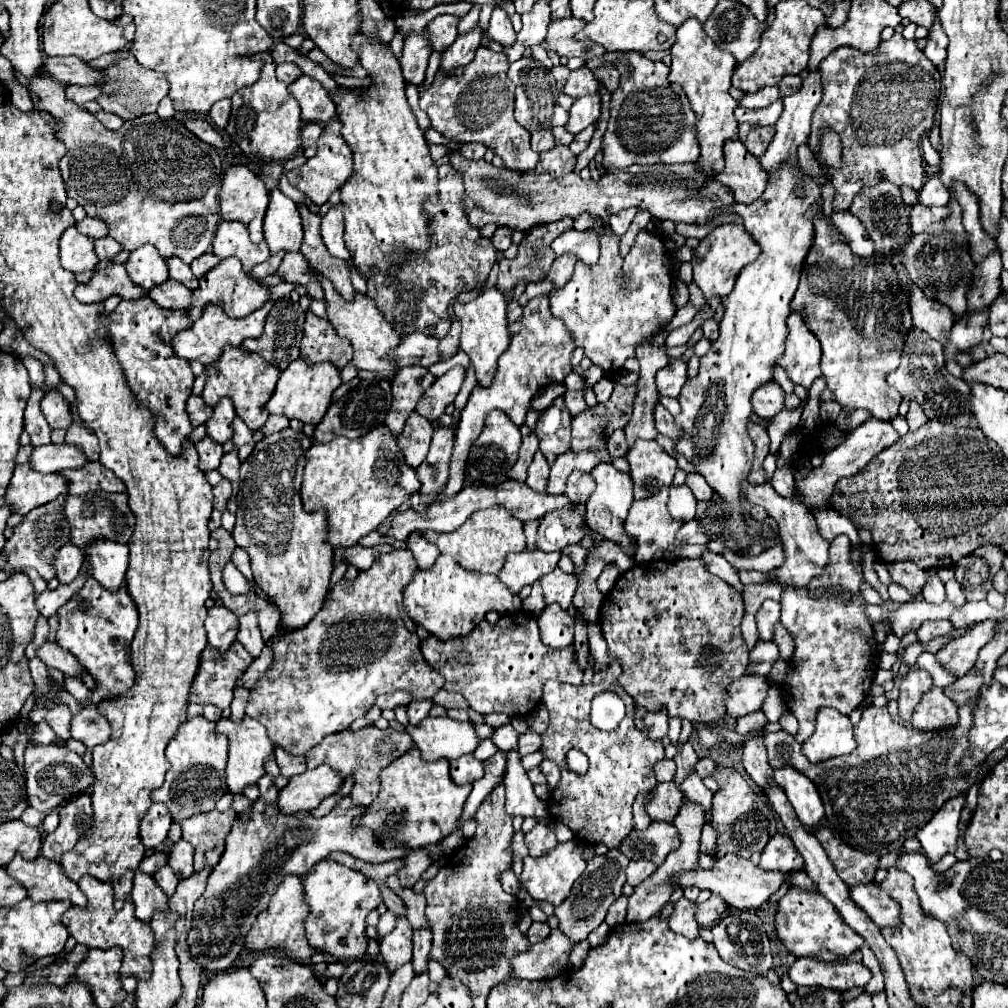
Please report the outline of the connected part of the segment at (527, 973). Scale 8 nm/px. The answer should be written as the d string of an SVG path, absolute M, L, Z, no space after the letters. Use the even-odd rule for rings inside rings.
M552 929L548 939L532 945L526 953L512 959L512 977L518 979L548 979L558 977L568 967L574 941L560 929Z

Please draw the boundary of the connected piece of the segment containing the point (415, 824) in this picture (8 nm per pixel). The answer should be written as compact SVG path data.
M414 747L406 751L402 757L392 761L388 767L382 769L380 773L380 791L372 805L362 813L360 825L372 829L376 841L384 847L408 847L408 849L418 849L424 845L434 845L438 843L446 833L452 833L456 829L464 801L468 799L468 793L472 791L472 785L456 785L450 781L450 767L446 759L438 761L424 761L420 757L420 751Z

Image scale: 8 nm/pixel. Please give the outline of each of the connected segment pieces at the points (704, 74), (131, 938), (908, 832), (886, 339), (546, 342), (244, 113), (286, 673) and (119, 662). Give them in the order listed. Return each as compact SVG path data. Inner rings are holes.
M690 17L676 29L676 41L670 49L672 65L670 65L670 79L680 83L694 113L698 115L698 141L700 141L700 159L696 165L706 173L714 175L724 171L724 155L722 145L726 139L738 139L738 123L734 119L736 101L728 93L732 83L732 71L736 67L736 59L732 53L722 51L704 31L704 25Z
M84 875L80 881L78 881L80 889L86 893L88 897L88 905L86 909L80 909L80 907L70 907L62 921L64 925L68 927L68 933L82 945L88 945L88 947L100 947L100 949L108 949L112 945L118 945L124 949L124 961L122 961L122 977L128 977L128 975L136 975L138 979L144 979L148 977L148 955L152 953L154 949L154 929L150 927L150 923L146 921L140 921L136 915L134 915L134 903L130 897L124 899L124 905L122 909L114 909L114 891L112 891L112 883L104 883L104 881L98 881L96 877L90 877L90 875Z
M974 697L966 705L958 709L958 723L952 727L944 729L934 729L934 731L918 731L914 727L904 727L902 723L892 721L888 707L876 707L868 705L862 711L860 723L854 727L856 731L856 741L858 747L850 755L840 755L822 763L812 765L804 755L802 755L802 745L794 739L794 735L786 731L776 731L776 733L764 733L764 745L768 751L768 763L774 769L780 767L792 767L800 773L804 773L808 779L814 781L814 785L820 791L824 809L826 809L826 819L828 827L842 837L844 843L848 843L854 849L868 851L868 853L900 853L902 843L908 837L914 837L930 819L932 815L952 797L964 795L974 783L982 781L988 775L988 761L972 769L972 773L962 775L960 773L960 761L964 751L968 749L968 729L972 729L972 709L978 705L980 697Z
M820 199L820 203L814 203L814 205L808 209L806 217L812 219L816 233L814 233L814 243L812 243L812 247L810 247L806 259L804 259L802 271L800 271L800 285L798 285L798 291L796 291L794 299L792 299L792 311L800 311L800 313L802 313L802 319L804 319L804 323L806 323L806 327L808 327L808 329L818 337L818 341L822 343L822 363L820 363L820 367L822 367L822 377L826 379L826 387L834 393L834 401L842 407L842 411L844 411L846 415L850 415L850 413L856 411L856 409L866 409L866 411L870 411L870 415L872 415L874 419L892 421L892 419L898 415L898 407L900 407L902 397L900 397L898 391L894 391L894 389L886 383L886 377L888 377L890 371L894 371L894 369L900 365L900 355L902 355L904 339L906 339L908 329L912 327L912 317L910 317L910 309L908 309L908 297L906 297L906 293L900 289L896 271L894 271L894 267L892 267L890 263L878 263L878 261L874 261L872 257L862 259L862 257L854 255L846 243L838 241L838 237L836 237L836 231L838 231L838 229L836 229L834 223L830 221L830 217L824 215L824 211L822 211L822 199Z
M548 295L530 299L530 303L524 307L522 319L524 319L524 327L518 335L512 337L510 347L500 355L498 371L496 371L492 385L488 385L488 387L476 385L466 407L462 409L456 437L454 437L454 451L452 451L452 459L450 459L448 483L438 493L438 497L436 497L438 501L458 495L460 489L464 487L464 467L466 467L468 451L470 451L472 443L478 439L478 435L482 433L484 419L492 409L504 411L520 427L524 423L526 411L528 411L534 395L552 383L562 383L564 377L572 371L570 355L576 349L576 345L572 345L572 337L568 337L568 329L564 329L564 323L560 323L560 321L556 321L556 317L552 317L550 305L548 305Z
M268 52L260 53L264 67L260 79L236 91L232 95L232 115L224 129L224 133L242 149L242 153L258 163L276 163L282 159L290 159L292 155L300 153L300 131L302 131L302 117L298 101L288 91L288 85L278 81L274 75L276 63Z
M394 549L392 553L380 555L374 565L368 571L360 571L354 581L340 579L308 627L290 631L274 643L272 669L268 669L260 679L260 685L250 691L246 707L246 715L266 725L274 745L284 747L292 755L306 755L306 751L326 735L340 733L348 729L354 719L364 717L378 695L406 691L414 701L422 701L432 699L434 693L442 689L444 679L440 679L440 675L424 661L416 623L408 617L402 603L402 591L416 571L418 565L410 549Z
M88 577L84 587L58 609L58 619L60 625L56 631L55 642L76 657L80 657L88 673L98 683L92 701L100 703L102 699L108 697L108 693L120 695L132 687L134 669L130 663L130 643L138 627L138 609L134 599L128 593L126 583L118 591L108 591L94 577ZM82 599L90 603L88 613L78 611L78 603Z

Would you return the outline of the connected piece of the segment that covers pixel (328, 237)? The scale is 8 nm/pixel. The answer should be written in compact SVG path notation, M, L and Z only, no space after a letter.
M332 205L332 209L322 217L322 225L320 225L320 233L324 239L324 245L328 247L328 251L344 261L352 259L352 253L348 251L348 247L344 245L344 205Z

